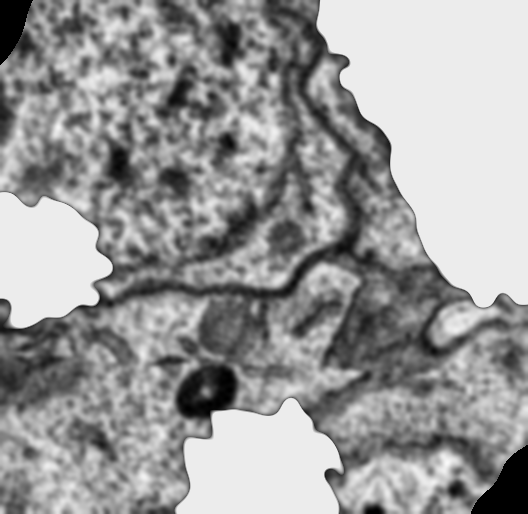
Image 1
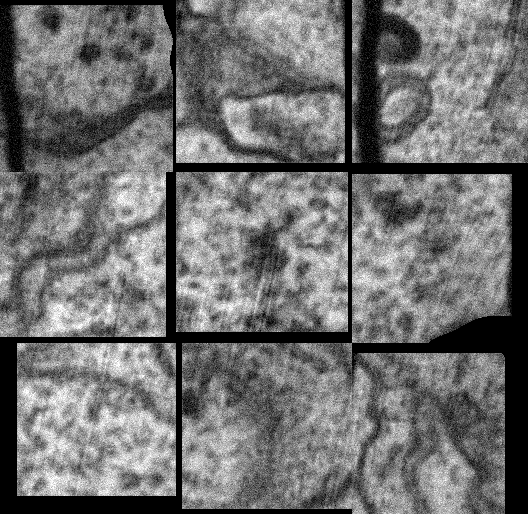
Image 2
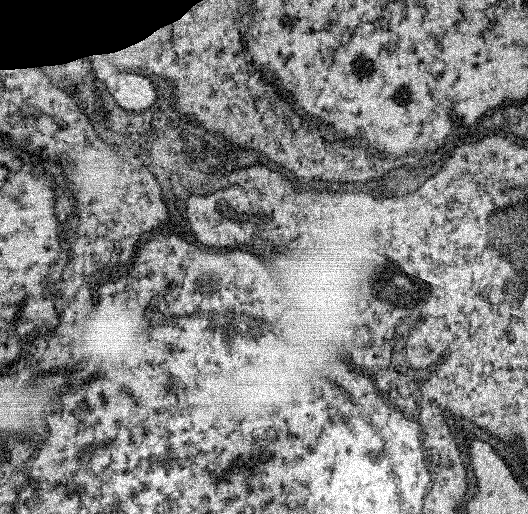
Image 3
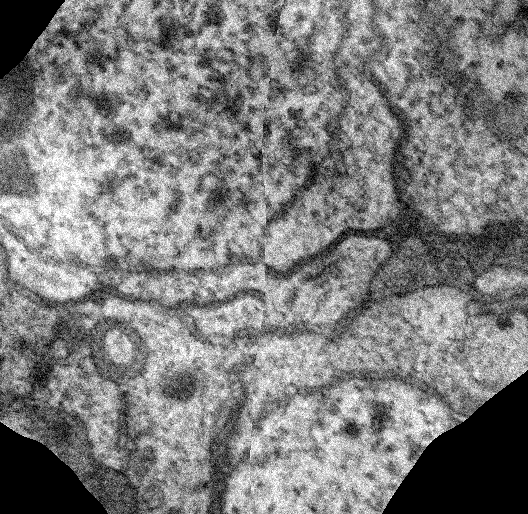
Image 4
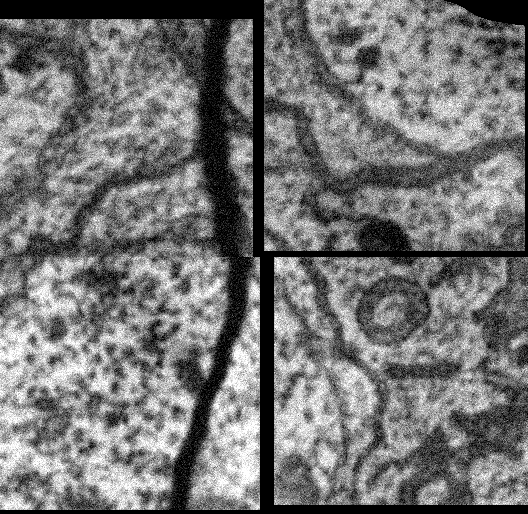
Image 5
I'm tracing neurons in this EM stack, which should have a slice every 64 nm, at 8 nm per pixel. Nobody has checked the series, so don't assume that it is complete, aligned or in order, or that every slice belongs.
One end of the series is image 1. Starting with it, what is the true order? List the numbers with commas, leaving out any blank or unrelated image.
1, 3, 2, 5, 4

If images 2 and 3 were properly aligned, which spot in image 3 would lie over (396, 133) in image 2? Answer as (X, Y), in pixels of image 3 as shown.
(427, 373)

